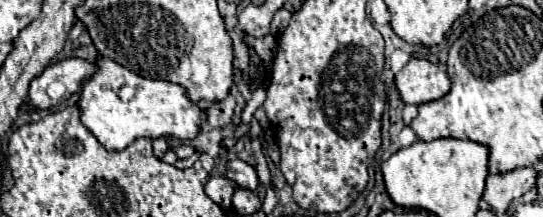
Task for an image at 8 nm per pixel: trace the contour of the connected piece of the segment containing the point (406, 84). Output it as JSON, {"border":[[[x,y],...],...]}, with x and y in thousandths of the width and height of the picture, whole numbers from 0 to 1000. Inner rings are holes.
{"border":[[[757,272],[731,346],[727,346],[731,419],[750,484],[794,475],[797,456],[812,456],[827,429],[827,355],[805,300],[783,272]]]}

